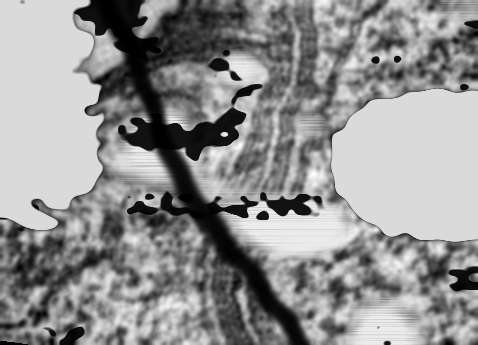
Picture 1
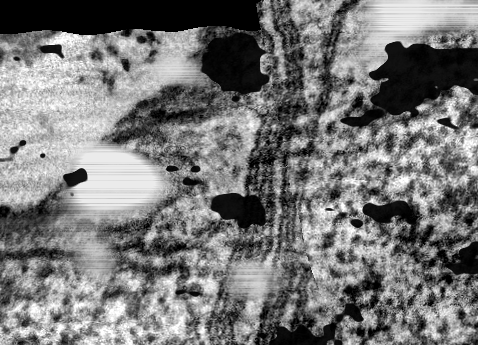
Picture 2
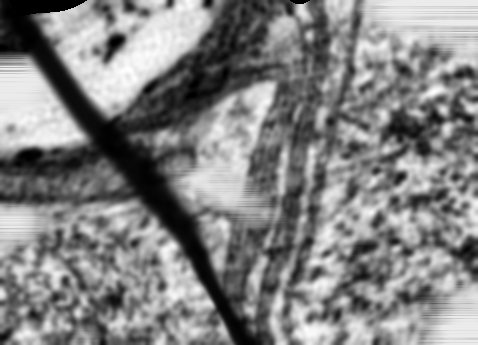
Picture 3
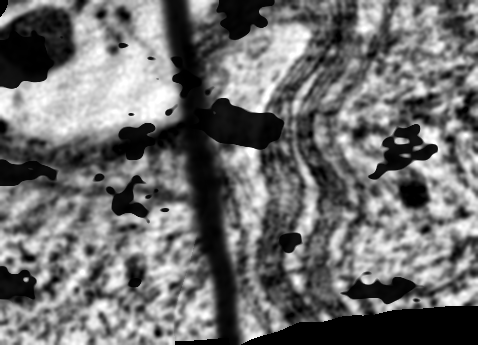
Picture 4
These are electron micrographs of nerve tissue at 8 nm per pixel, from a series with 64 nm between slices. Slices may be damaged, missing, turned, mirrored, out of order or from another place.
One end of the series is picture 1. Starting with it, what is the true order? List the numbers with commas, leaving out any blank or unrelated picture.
1, 2, 3, 4

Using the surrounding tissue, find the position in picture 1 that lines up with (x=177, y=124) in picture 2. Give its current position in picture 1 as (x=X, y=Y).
(x=184, y=71)

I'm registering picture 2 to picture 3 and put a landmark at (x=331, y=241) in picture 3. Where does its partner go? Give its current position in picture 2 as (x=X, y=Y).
(x=319, y=249)

